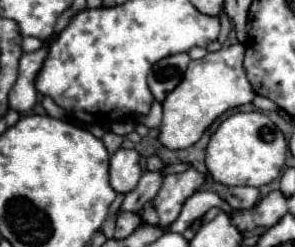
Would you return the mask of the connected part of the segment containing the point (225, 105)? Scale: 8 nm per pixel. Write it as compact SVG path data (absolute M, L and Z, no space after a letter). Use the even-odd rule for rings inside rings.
M239 43L207 53L203 59L189 63L181 85L177 85L177 89L173 89L173 93L169 93L163 101L163 121L159 127L159 141L163 147L171 151L191 147L219 115L253 101L255 93L245 77L243 57L245 47Z

